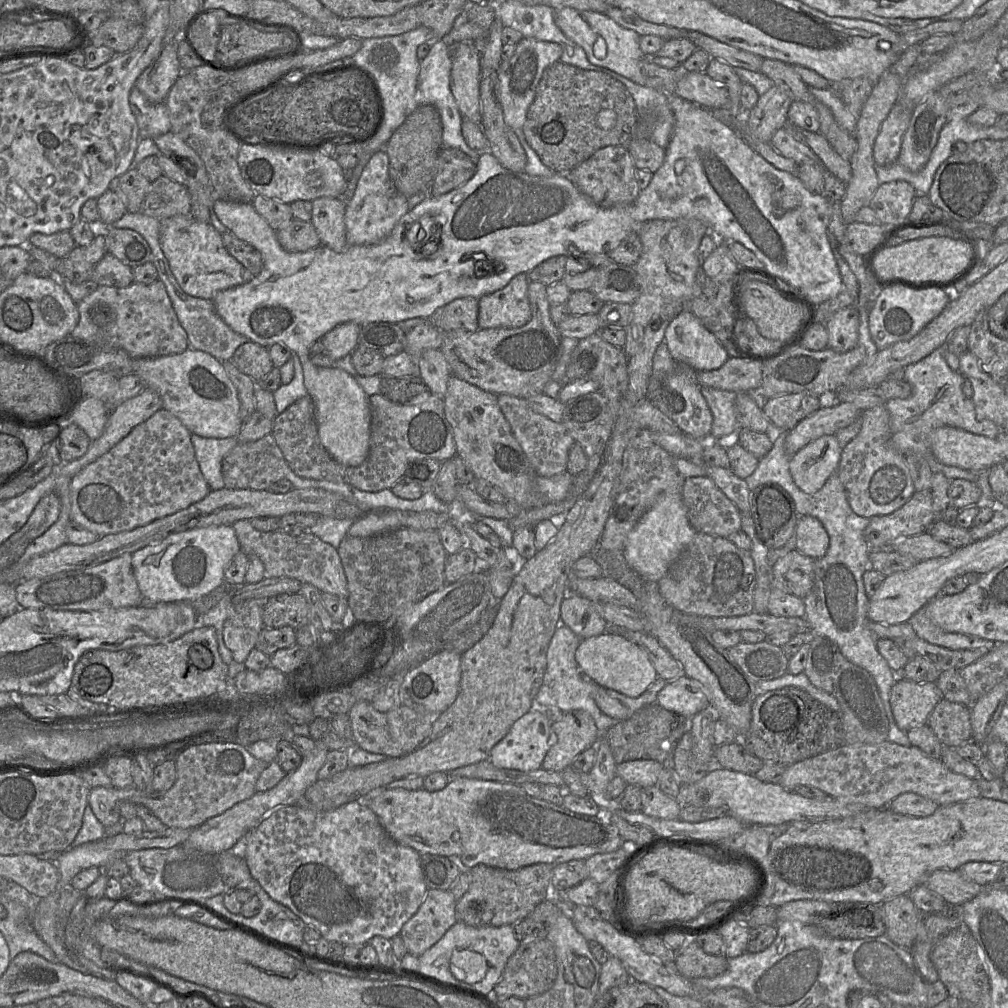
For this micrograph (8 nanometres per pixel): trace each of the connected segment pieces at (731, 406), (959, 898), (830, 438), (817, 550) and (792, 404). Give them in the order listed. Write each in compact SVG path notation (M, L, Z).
M701 386L701 393L712 415L711 435L718 443L738 442L739 425L736 419L737 392Z
M943 869L931 873L925 886L940 895L950 906L962 906L985 887L967 879L958 870Z
M835 434L824 435L808 443L790 459L790 473L796 485L808 494L820 490L830 475L837 471L842 449Z
M800 515L795 529L795 548L812 559L823 557L829 547L829 536L814 516Z
M802 391L770 398L762 412L776 430L788 432L819 408L819 395Z

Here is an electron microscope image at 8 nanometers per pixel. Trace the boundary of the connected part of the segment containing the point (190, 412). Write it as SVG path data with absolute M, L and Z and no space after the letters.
M190 347L180 354L135 358L131 374L137 375L146 388L156 391L162 399L163 409L176 416L192 434L219 439L238 436L243 424L238 393L223 363L212 355Z

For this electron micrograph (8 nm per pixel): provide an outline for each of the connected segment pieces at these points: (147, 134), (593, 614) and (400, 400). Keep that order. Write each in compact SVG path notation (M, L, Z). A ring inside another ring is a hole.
M133 87L129 103L137 121L140 139L154 139L171 131L169 111L165 102L151 103L136 87Z
M576 594L565 597L561 606L561 621L582 640L603 634L608 629L599 605Z
M419 374L403 377L381 376L380 393L396 404L415 403L429 393Z

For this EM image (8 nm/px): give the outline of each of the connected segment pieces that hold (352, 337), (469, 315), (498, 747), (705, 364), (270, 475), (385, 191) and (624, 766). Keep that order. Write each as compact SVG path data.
M343 323L326 333L321 341L324 345L323 354L333 360L341 359L358 346L360 325L356 323Z
M457 298L440 307L429 320L441 331L464 330L475 332L478 325L478 299Z
M534 706L517 719L508 733L491 749L488 760L498 768L524 772L541 768L544 757L552 742L551 723L542 708Z
M681 311L673 318L664 341L676 361L696 371L718 369L729 357L715 335L689 311Z
M272 434L253 442L238 443L223 459L224 487L229 489L267 490L285 477L288 464Z
M378 151L365 166L352 198L346 201L345 228L347 245L371 245L381 242L409 210L408 198L397 190L389 175L389 157L387 153Z
M631 760L616 764L616 774L641 788L657 785L664 764L656 760Z

